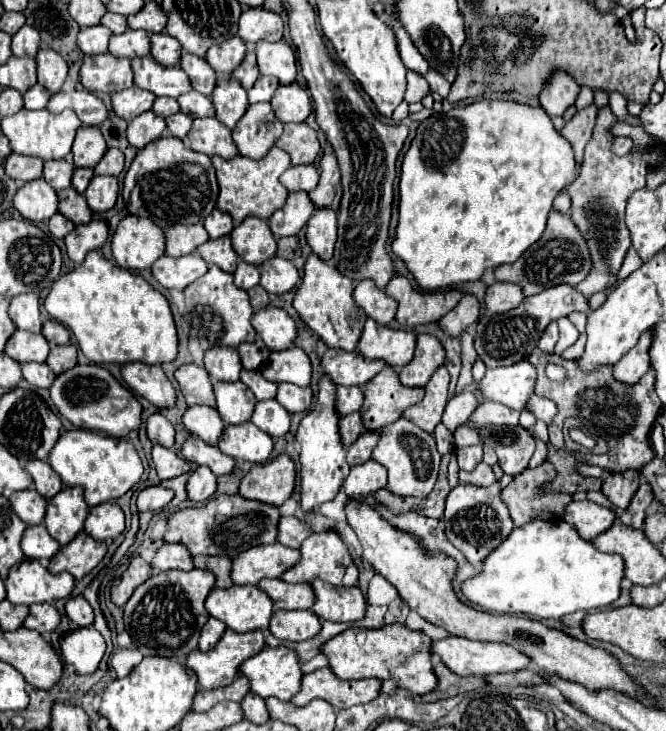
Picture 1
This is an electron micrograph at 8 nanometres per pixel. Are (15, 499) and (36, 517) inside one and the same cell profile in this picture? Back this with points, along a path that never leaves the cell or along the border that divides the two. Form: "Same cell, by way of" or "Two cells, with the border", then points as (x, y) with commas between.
Same cell, by way of (34, 517)

